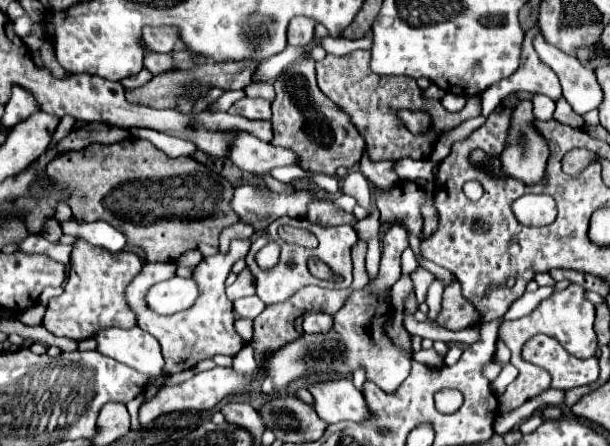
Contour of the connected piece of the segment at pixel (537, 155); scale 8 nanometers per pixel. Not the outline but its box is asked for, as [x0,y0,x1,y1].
[502,130,548,184]

